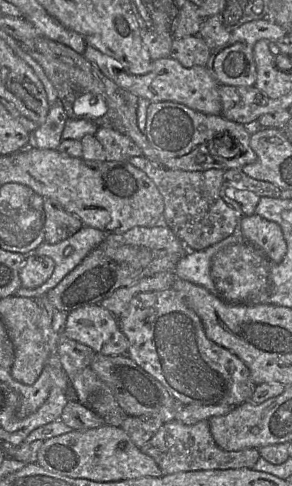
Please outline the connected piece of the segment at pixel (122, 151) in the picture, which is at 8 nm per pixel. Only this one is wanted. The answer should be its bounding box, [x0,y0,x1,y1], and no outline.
[95,127,142,161]

